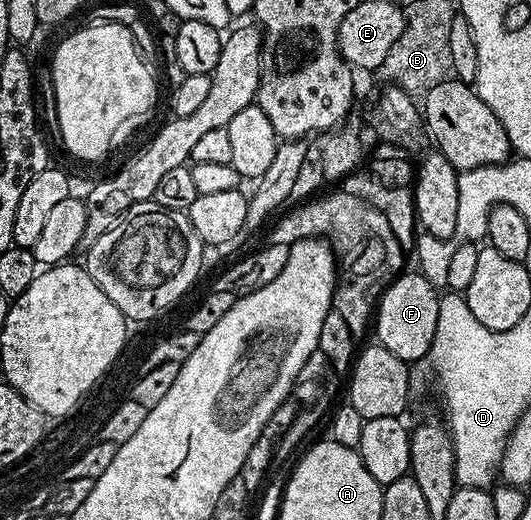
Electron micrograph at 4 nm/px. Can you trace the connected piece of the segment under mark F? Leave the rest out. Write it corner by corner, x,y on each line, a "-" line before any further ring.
420,271
402,272
393,284
385,288
375,314
376,340
391,355
399,355
407,363
428,358
429,348
435,339
437,326
441,323
441,297
430,278

